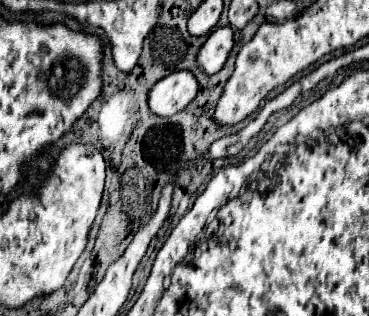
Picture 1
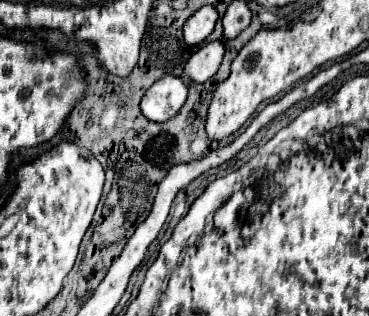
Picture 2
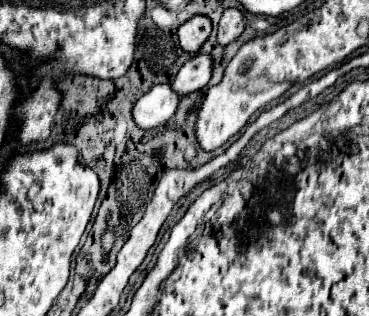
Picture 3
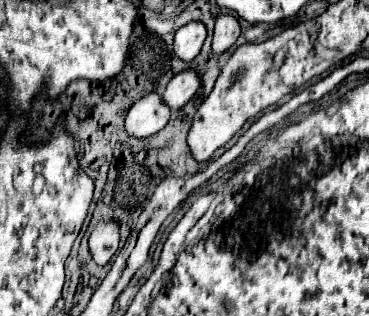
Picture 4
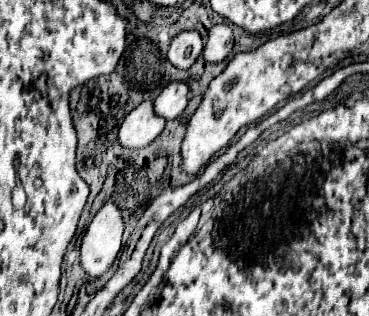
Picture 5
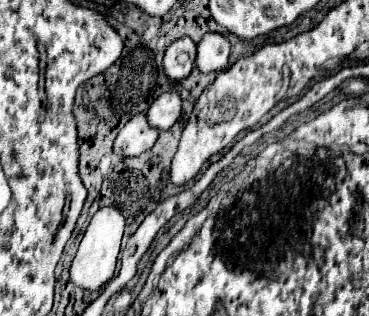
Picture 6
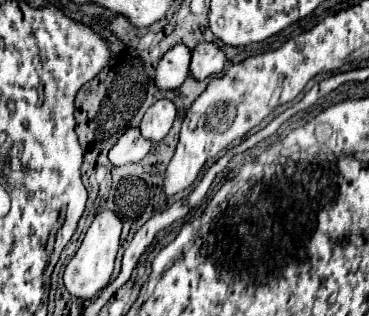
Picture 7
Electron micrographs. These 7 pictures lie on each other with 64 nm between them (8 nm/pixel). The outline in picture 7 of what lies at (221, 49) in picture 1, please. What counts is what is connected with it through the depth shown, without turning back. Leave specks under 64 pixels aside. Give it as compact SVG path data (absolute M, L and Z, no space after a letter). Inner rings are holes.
M162 98L146 110L140 130L144 132L144 136L148 136L152 140L152 144L156 144L168 134L174 118L176 118L176 104L172 100Z

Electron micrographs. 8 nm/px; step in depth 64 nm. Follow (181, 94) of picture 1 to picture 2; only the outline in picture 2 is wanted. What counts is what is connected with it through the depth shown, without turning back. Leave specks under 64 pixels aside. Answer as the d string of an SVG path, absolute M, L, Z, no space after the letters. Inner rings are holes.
M164 76L152 84L142 98L142 114L148 120L164 122L180 112L190 92L190 84L182 76Z

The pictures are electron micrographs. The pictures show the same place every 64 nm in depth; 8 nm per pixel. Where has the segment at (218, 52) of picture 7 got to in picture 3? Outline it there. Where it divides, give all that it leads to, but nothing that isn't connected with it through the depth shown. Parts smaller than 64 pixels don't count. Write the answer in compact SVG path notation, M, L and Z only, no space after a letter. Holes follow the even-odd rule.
M240 8L224 10L218 24L218 42L222 46L228 46L244 32L244 28L246 28L246 18L244 18L244 12L240 12Z

